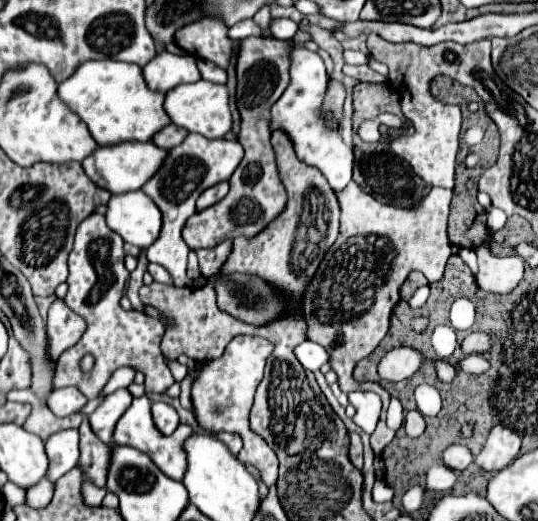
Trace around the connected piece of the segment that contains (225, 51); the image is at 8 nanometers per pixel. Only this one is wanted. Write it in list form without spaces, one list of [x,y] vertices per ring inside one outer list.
[[[201,19],[185,25],[175,33],[175,43],[195,57],[213,61],[221,69],[227,69],[233,53],[233,41],[227,37],[227,27],[221,19]]]

